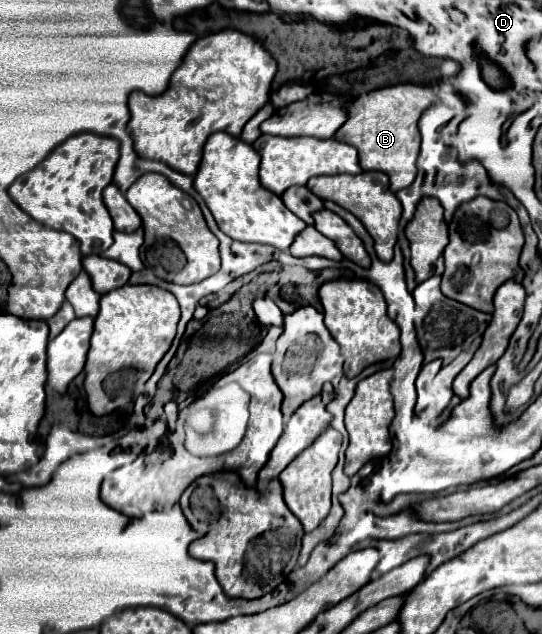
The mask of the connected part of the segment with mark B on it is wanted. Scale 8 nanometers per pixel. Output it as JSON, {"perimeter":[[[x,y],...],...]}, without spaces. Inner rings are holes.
{"perimeter":[[[394,84],[362,94],[348,106],[348,120],[334,134],[340,142],[356,146],[362,170],[380,170],[390,176],[392,190],[408,188],[416,178],[416,161],[420,152],[418,120],[438,100],[434,86]],[[378,96],[384,96],[378,106]]]}

